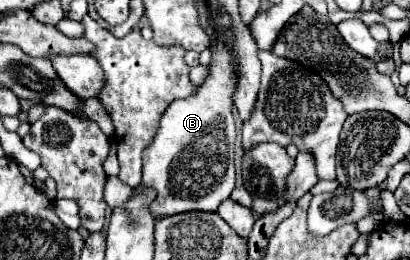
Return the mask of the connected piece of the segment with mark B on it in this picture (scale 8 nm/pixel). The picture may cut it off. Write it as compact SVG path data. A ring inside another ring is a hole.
M224 18L220 24L212 22L212 28L216 30L216 46L212 46L212 62L210 62L210 76L200 86L200 92L192 98L176 100L172 102L166 112L162 114L160 126L152 138L152 142L146 146L142 154L142 182L140 190L152 188L156 192L156 198L148 206L150 214L158 218L174 216L180 212L192 212L192 210L206 210L216 212L218 204L222 204L234 190L234 140L236 140L236 128L232 118L232 66L228 64L228 50L224 44L224 38L220 34L220 26L226 26L228 18Z

